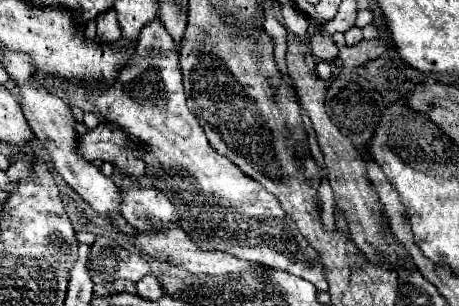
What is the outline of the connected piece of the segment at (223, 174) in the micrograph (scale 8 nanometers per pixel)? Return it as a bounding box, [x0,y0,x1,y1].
[94,18,328,290]

